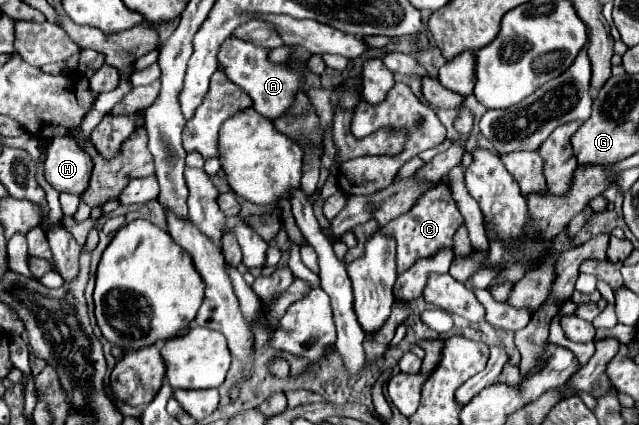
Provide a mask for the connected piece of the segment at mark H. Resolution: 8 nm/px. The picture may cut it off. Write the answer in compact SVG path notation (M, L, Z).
M54 137L48 145L44 177L56 191L80 195L92 175L92 159L84 149L76 149L72 137Z

